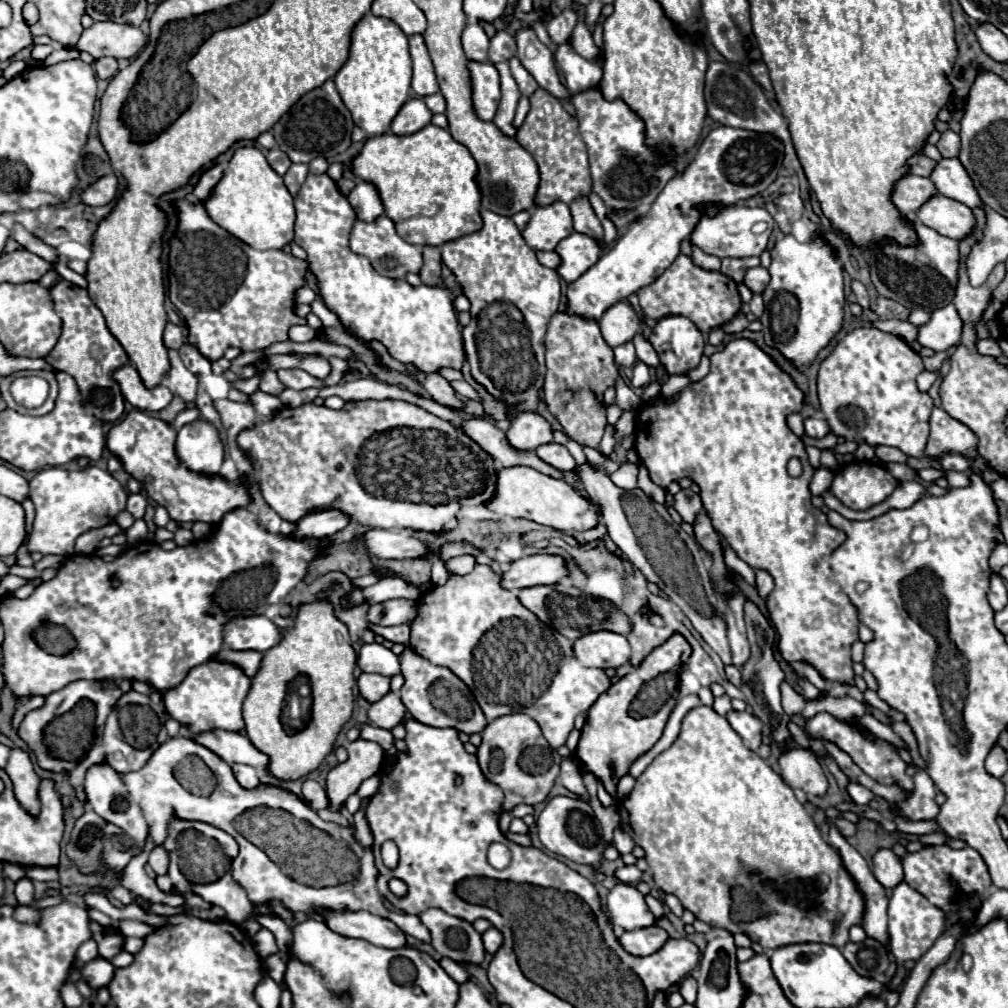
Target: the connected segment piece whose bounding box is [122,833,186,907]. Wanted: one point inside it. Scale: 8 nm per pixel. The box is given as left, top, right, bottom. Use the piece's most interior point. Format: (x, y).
(136, 881)

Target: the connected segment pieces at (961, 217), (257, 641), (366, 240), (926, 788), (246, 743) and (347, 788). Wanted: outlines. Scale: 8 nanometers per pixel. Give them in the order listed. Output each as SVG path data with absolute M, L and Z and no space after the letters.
M934 195L916 213L916 219L926 227L932 227L940 235L962 241L970 231L974 231L974 213L970 207L948 199L944 195Z
M236 617L226 625L224 631L224 645L236 651L254 649L254 651L268 651L270 647L278 645L284 637L284 631L276 627L268 617Z
M380 215L376 221L372 223L364 223L364 221L356 221L352 235L350 235L350 249L358 255L364 255L370 259L372 267L386 277L392 279L404 279L406 273L418 273L422 267L422 253L416 245L406 243L402 237L398 237L394 223L386 217Z
M916 769L914 783L916 783L916 787L912 791L912 797L904 799L902 803L896 803L892 807L892 811L896 811L906 821L934 819L934 815L938 815L938 805L934 801L934 797L936 797L934 781L928 777L926 771Z
M210 731L210 735L192 735L192 739L214 751L228 765L246 763L260 771L266 771L268 767L268 757L260 753L246 735L234 731Z
M366 739L348 743L346 751L350 753L348 761L334 767L326 779L326 797L330 801L330 811L338 811L346 799L358 791L364 779L378 773L384 759L384 749L378 743Z

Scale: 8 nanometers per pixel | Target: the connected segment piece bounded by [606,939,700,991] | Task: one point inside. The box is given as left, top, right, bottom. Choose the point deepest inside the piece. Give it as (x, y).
(675, 960)

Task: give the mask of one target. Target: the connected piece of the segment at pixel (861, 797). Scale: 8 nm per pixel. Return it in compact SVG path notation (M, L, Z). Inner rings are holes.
M850 783L850 785L848 785L848 795L850 795L850 799L852 799L854 803L858 803L858 805L866 805L866 803L870 803L870 801L874 799L874 793L872 793L870 789L862 787L860 783Z

